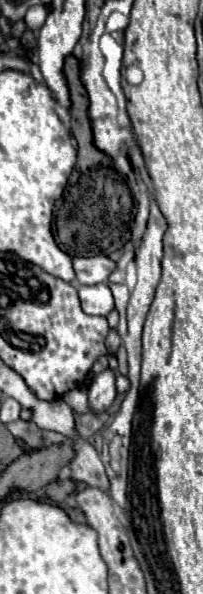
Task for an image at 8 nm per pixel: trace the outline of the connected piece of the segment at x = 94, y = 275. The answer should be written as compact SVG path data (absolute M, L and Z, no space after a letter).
M91 256L91 258L73 258L75 274L79 284L101 284L107 282L109 274L117 268L117 264L107 256Z

